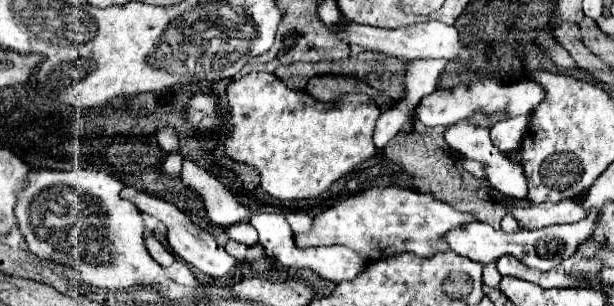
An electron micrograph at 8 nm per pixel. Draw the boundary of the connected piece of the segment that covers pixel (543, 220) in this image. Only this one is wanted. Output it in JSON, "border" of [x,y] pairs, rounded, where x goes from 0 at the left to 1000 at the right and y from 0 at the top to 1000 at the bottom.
{"border":[[[912,654],[909,667],[883,660],[883,667],[860,673],[860,680],[831,673],[831,693],[844,712],[844,725],[853,745],[876,752],[876,745],[889,745],[889,739],[902,739],[902,732],[941,725],[941,719],[954,712],[961,686],[954,686],[945,654]]]}

